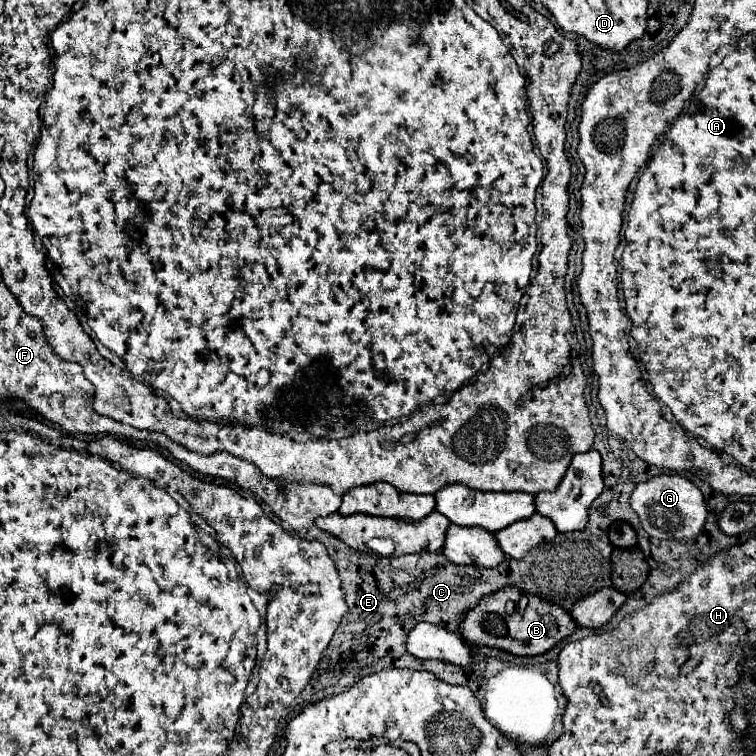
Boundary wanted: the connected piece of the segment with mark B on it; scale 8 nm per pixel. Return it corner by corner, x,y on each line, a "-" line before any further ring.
508,585
500,591
494,591
482,597
482,601
474,609
466,611
460,619
462,639
468,645
496,647
514,655
540,655
540,653
550,651
558,641
566,639
576,629
576,623
570,617
570,613
566,613
562,607
550,601
544,601
536,595
528,595
528,607
524,609
524,613
520,613
518,607
512,613
508,613
508,607
506,607
508,601
514,601
518,605
520,595
522,595
520,589
512,589

